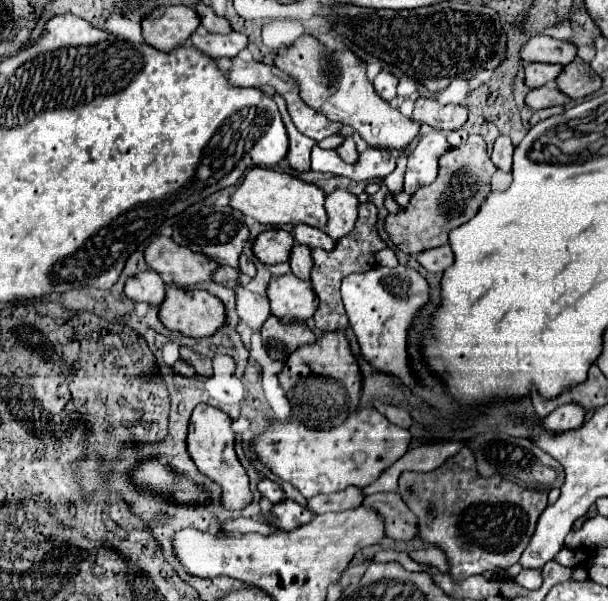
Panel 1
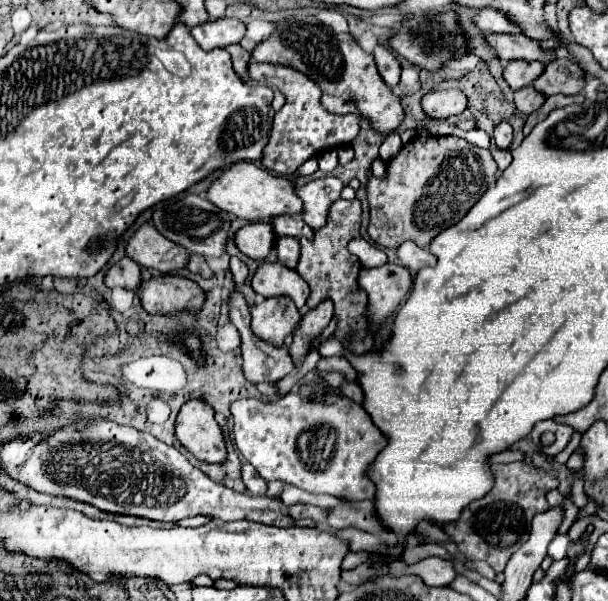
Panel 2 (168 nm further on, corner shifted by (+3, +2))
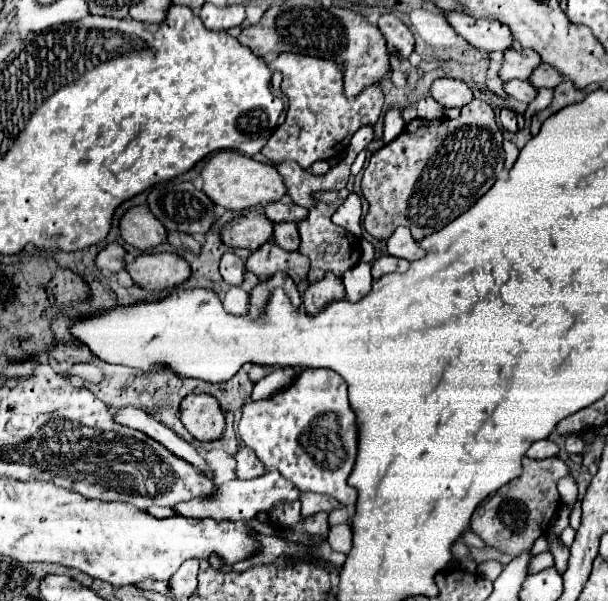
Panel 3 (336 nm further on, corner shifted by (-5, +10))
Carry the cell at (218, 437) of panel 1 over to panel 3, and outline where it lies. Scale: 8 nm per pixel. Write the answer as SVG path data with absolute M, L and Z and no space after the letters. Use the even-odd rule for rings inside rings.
M188 394L180 402L180 420L196 440L216 440L224 430L224 414L210 394Z

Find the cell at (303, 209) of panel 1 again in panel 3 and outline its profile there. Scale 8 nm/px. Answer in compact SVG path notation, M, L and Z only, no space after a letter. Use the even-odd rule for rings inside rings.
M220 150L220 152L212 154L206 160L200 176L204 180L202 192L214 204L224 206L228 210L236 210L236 212L242 212L242 210L254 208L254 206L266 206L268 202L276 202L286 196L284 182L280 178L280 174L276 174L276 168L272 164L258 162L236 150Z

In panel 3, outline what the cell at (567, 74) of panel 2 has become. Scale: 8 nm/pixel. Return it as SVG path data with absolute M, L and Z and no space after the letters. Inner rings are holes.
M536 66L536 70L532 70L532 74L528 76L528 82L534 86L534 88L556 88L562 78L560 74L556 74L556 70L552 70L552 66Z

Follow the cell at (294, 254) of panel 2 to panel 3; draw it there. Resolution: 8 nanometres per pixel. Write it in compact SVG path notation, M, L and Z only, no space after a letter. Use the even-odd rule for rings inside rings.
M280 222L274 226L274 242L292 252L292 250L298 250L298 244L300 244L300 238L298 238L298 228L294 222Z

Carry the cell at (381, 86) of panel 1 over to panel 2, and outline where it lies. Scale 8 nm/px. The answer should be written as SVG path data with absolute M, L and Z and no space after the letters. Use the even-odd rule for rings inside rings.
M378 44L374 48L374 58L376 58L376 66L378 66L378 74L382 76L384 84L388 88L394 88L400 80L400 62L394 58L394 54L384 48L382 44Z

